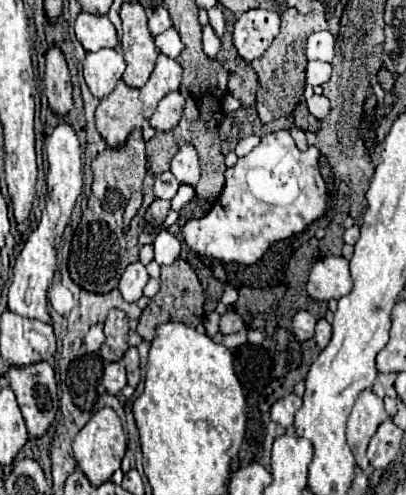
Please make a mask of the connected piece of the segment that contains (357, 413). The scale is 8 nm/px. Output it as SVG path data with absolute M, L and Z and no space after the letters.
M364 390L348 418L348 446L352 448L356 456L356 464L362 470L368 470L368 458L366 458L366 446L370 438L376 434L378 426L388 418L384 410L384 400L376 396L372 390Z

